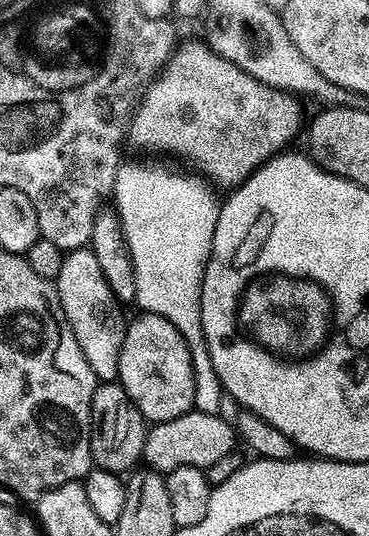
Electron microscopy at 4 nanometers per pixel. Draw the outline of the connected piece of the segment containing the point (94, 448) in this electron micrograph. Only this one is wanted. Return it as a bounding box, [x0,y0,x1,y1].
[91,381,148,472]

